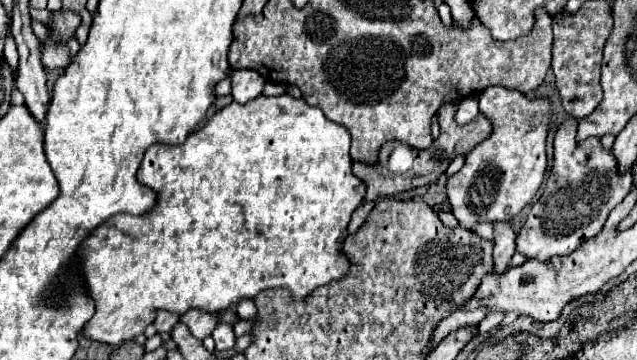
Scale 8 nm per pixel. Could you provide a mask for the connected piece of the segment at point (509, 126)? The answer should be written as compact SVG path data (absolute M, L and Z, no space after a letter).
M490 86L480 94L480 112L486 114L492 124L494 132L474 146L470 154L466 154L464 166L446 180L446 194L452 204L452 214L460 222L460 226L474 230L480 222L496 222L496 220L512 220L538 192L544 172L546 172L546 134L550 122L550 102L548 100L528 100L518 90Z

